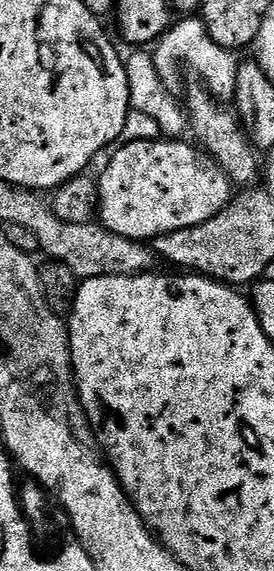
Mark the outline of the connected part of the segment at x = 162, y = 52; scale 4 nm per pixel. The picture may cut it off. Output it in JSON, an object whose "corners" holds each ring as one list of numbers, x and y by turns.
{"corners":[[180,18,169,27,168,31,160,37,154,48,154,57,162,82,171,90,176,90,180,84,180,64,193,68,205,88,219,98,228,102,236,95,236,70,238,67,237,53,218,46,214,38,206,30,203,19]]}

